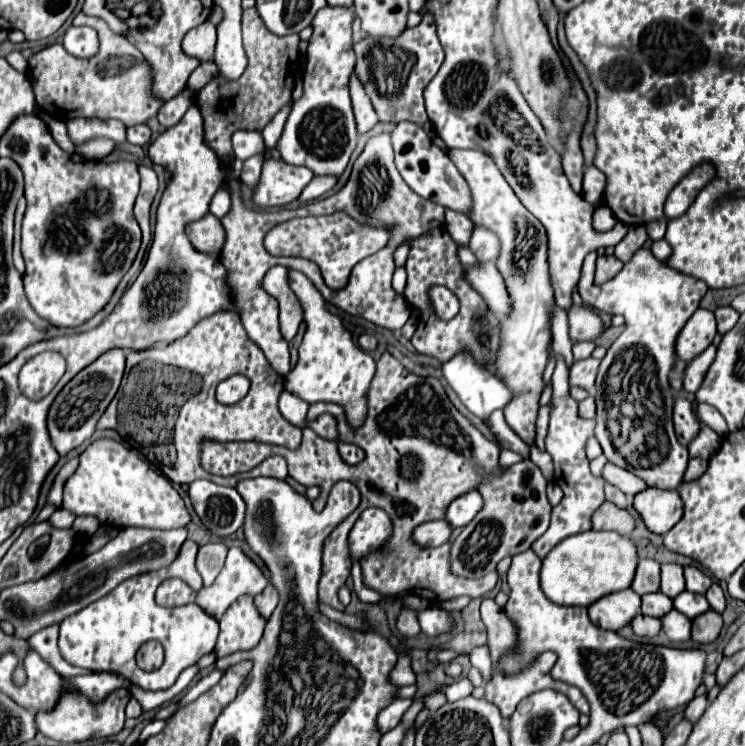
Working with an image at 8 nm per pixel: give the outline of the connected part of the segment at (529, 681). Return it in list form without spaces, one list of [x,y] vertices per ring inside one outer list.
[[[544,652],[530,670],[520,672],[518,676],[492,676],[492,680],[486,684],[486,700],[490,700],[492,704],[496,704],[502,712],[502,716],[510,716],[510,712],[514,712],[514,708],[518,706],[518,702],[534,692],[540,690],[556,690],[562,692],[570,698],[570,702],[582,712],[588,714],[588,700],[584,698],[584,694],[570,684],[552,680],[548,670],[552,668],[552,664],[556,662],[556,654],[554,652]]]

